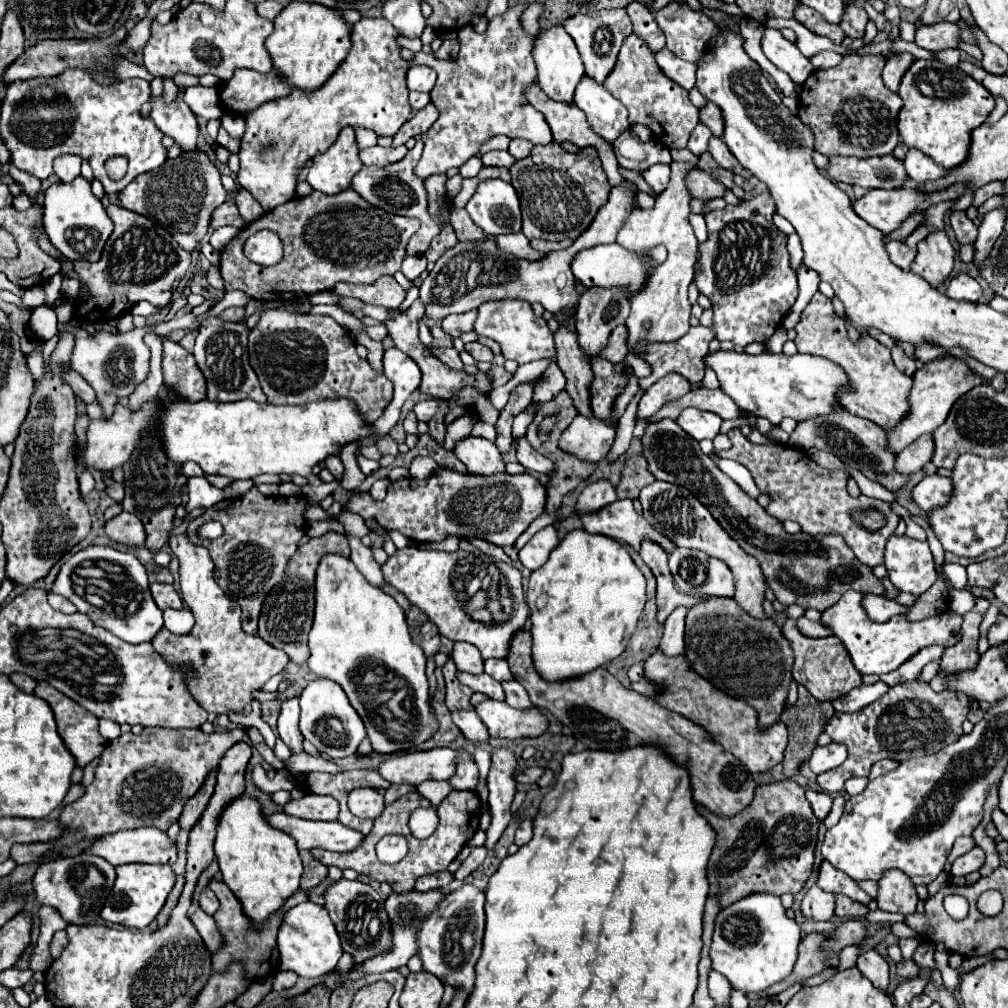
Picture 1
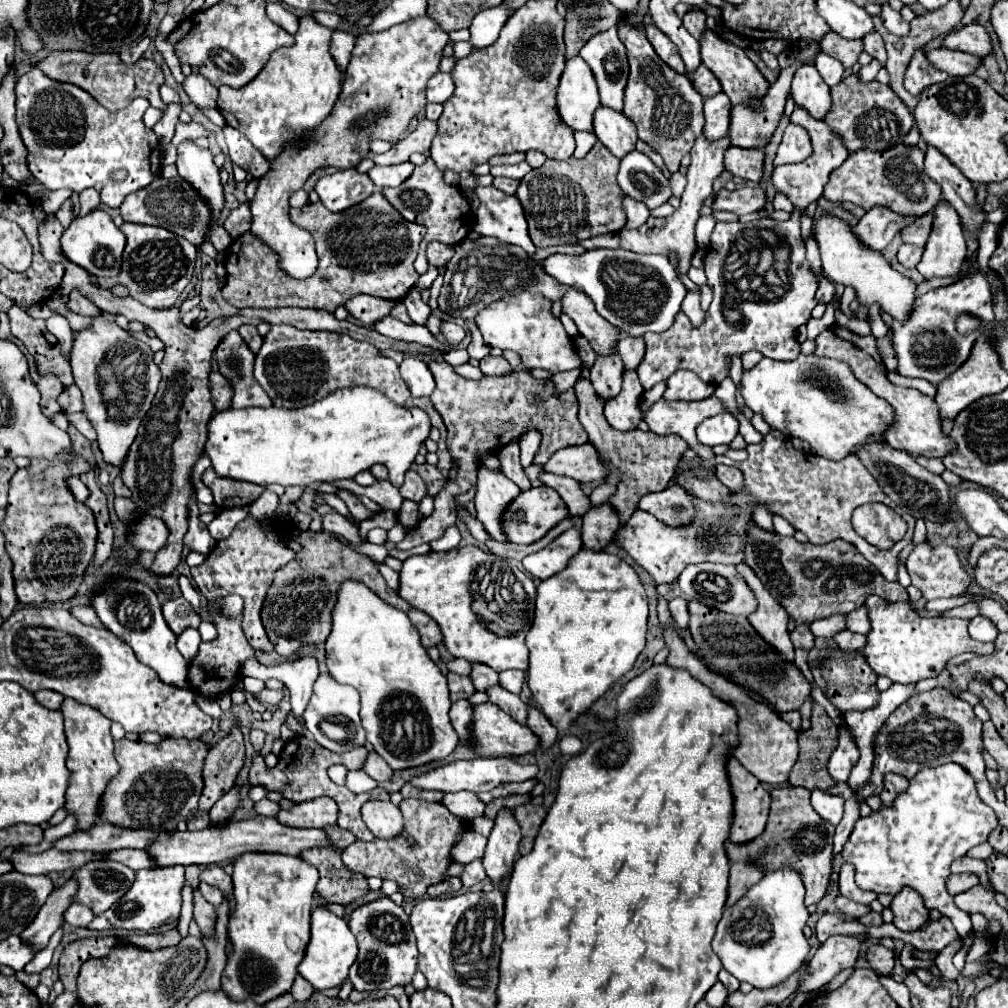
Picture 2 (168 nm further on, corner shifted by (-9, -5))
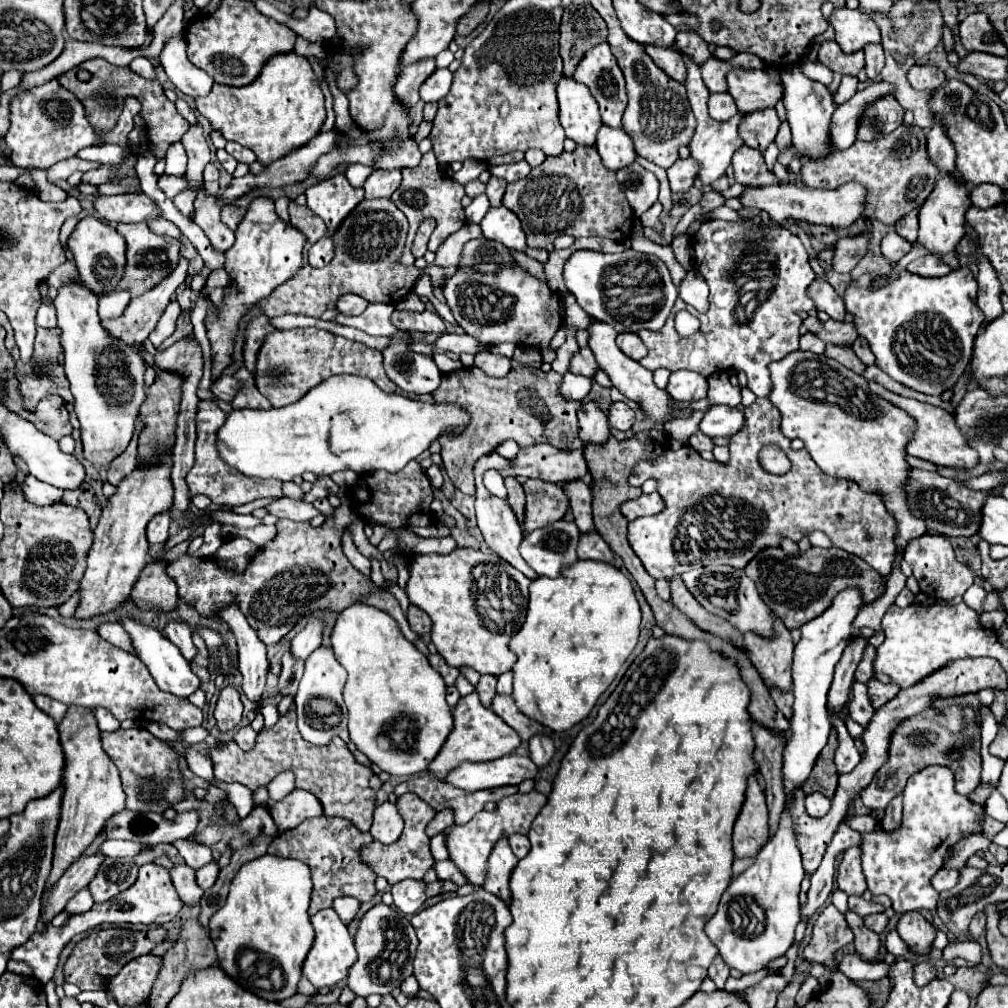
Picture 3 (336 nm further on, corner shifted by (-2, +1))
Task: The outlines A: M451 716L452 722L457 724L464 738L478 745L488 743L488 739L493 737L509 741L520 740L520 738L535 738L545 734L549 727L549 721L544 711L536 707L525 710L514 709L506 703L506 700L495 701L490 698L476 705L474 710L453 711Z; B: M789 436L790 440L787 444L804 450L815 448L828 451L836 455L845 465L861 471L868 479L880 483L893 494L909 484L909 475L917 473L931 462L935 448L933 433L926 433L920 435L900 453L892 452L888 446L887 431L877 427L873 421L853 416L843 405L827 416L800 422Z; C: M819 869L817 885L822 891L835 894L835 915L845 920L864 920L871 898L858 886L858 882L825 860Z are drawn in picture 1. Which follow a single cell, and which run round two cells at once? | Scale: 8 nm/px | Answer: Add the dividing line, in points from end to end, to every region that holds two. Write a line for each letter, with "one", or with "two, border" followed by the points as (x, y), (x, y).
A: two, border (475, 709), (477, 716), (491, 737)
B: two, border (897, 453), (894, 466), (900, 472), (908, 475)
C: two, border (835, 894), (844, 894), (867, 906)

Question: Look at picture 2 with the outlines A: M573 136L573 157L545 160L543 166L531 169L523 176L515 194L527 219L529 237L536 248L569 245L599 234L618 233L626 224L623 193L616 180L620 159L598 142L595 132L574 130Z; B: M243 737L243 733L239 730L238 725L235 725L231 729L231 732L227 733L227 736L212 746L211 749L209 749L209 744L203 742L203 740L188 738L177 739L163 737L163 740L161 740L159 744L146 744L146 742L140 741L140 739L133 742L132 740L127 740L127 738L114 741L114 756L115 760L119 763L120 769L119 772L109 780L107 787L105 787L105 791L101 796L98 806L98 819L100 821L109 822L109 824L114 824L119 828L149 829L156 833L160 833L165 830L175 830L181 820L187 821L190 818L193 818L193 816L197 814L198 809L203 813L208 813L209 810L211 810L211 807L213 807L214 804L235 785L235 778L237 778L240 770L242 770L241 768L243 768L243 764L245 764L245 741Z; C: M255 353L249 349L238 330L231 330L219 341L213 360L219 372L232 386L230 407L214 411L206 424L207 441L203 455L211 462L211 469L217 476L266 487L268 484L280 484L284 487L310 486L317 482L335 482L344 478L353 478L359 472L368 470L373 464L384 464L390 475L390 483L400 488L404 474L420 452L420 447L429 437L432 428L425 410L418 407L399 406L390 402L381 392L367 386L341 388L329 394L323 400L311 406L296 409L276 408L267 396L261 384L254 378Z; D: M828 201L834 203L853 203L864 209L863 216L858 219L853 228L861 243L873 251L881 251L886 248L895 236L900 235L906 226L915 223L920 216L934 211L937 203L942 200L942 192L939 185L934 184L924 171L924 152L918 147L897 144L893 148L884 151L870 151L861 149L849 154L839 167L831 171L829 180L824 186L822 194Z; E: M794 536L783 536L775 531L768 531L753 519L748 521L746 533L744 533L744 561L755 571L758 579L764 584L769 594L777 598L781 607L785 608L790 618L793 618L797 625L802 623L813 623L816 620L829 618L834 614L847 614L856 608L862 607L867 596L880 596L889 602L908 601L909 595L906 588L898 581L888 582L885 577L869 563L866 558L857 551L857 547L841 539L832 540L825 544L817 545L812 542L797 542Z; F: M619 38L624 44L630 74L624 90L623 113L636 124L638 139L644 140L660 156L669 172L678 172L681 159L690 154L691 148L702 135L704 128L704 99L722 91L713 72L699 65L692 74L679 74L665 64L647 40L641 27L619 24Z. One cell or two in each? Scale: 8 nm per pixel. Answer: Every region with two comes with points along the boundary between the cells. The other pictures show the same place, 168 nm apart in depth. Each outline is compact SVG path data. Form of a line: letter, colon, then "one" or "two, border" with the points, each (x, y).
A: two, border (597, 142), (583, 157), (573, 157)
B: two, border (210, 749), (204, 757), (201, 773), (203, 787), (198, 797), (198, 808)
C: two, border (271, 405), (268, 407), (229, 407)
D: two, border (864, 211), (879, 204), (894, 210), (903, 217), (907, 217), (910, 214), (919, 217)
E: one
F: two, border (685, 73), (694, 89), (704, 98)

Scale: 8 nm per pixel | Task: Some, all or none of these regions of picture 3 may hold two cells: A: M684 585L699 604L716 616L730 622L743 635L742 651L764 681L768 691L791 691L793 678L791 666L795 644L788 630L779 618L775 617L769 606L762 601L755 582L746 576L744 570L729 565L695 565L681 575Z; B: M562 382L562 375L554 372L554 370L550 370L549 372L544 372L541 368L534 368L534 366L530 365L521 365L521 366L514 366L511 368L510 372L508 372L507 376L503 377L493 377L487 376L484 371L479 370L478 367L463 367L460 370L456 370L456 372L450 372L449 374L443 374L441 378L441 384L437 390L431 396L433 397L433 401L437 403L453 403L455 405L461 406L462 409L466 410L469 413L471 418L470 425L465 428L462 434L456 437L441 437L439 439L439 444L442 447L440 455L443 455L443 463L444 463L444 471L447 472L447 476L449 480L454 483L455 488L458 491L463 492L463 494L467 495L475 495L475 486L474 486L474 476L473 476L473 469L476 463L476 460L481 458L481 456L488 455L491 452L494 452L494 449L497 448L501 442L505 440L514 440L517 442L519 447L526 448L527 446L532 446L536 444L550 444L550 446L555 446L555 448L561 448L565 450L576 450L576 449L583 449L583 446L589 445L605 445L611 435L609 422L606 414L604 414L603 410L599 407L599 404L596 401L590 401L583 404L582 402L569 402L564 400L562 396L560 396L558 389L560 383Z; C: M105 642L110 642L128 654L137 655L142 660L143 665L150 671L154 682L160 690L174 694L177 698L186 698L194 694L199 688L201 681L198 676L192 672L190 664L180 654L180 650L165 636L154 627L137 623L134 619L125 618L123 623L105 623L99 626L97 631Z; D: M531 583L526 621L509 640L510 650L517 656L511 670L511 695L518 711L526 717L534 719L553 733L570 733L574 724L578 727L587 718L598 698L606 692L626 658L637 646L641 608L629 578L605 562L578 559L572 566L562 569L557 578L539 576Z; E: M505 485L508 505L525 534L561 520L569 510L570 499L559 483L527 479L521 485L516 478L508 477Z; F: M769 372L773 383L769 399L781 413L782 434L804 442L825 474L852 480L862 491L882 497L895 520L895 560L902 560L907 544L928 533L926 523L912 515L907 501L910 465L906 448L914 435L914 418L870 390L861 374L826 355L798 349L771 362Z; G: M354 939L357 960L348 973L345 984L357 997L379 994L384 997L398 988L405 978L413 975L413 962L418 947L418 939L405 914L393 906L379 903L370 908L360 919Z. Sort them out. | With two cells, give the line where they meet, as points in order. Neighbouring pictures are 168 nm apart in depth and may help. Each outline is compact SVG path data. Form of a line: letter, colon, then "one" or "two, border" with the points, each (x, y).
A: two, border (775, 617), (773, 636), (759, 635), (754, 631), (747, 631), (743, 635)
B: two, border (583, 404), (576, 413), (576, 432), (583, 445)
C: two, border (122, 624), (122, 627), (130, 636), (130, 643), (136, 653)
D: one
E: two, border (523, 485), (525, 506), (521, 527)
F: one
G: one

